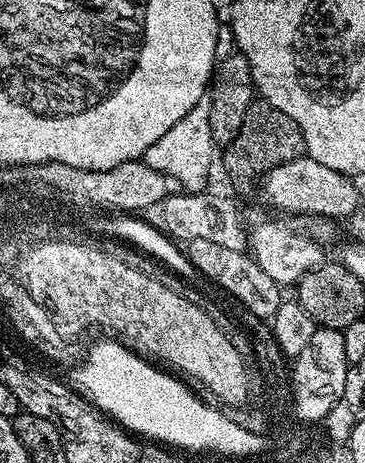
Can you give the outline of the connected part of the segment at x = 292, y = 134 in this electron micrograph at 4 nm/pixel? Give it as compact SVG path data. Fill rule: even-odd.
M262 98L250 105L248 114L244 114L244 122L240 126L240 134L232 138L230 144L225 145L220 156L220 164L226 167L226 172L239 184L246 188L250 183L261 181L266 173L284 162L292 162L304 155L306 143L304 134L288 114L276 110L269 100Z

